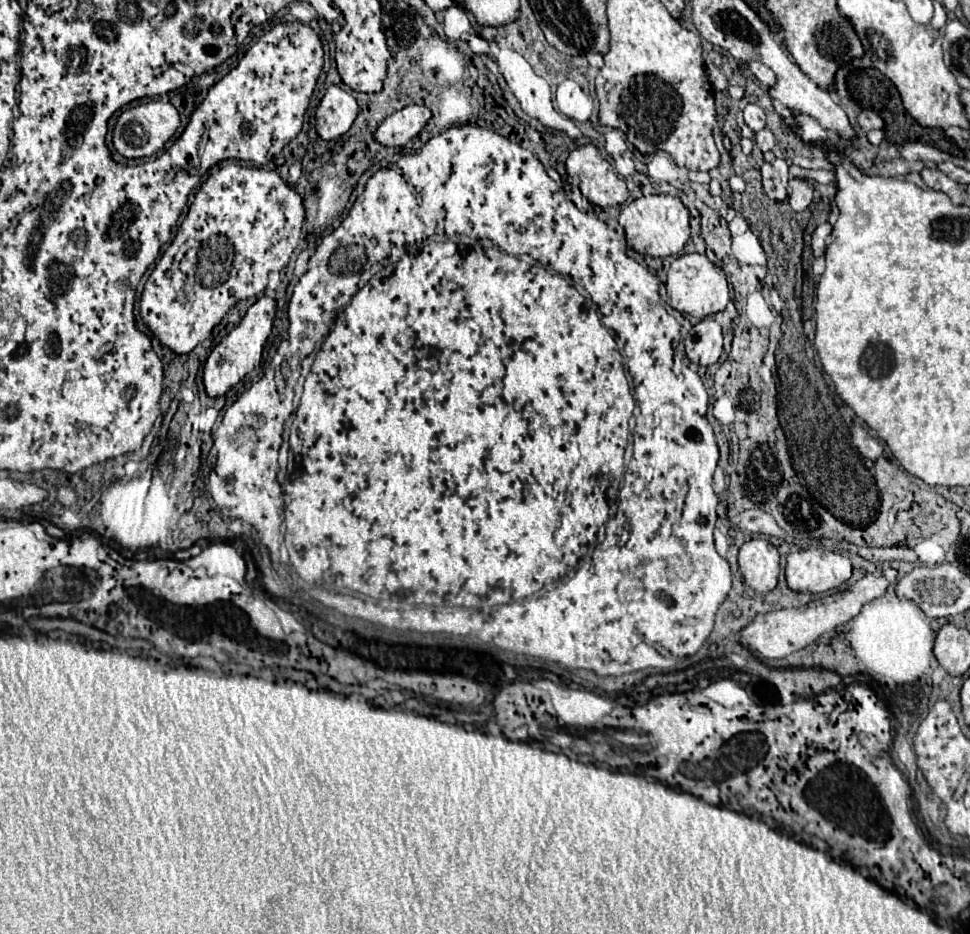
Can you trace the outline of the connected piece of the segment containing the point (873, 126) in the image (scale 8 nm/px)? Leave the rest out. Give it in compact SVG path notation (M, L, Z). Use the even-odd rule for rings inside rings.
M862 110L858 114L858 126L862 128L862 132L870 132L870 130L882 130L884 122L882 122L882 118L876 112Z

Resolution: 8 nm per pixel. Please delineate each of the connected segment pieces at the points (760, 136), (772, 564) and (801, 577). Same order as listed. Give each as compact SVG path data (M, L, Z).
M764 128L764 130L760 130L760 132L756 132L756 136L754 136L754 142L758 144L758 148L762 150L762 152L768 152L768 150L772 150L774 148L774 134L768 130L768 128Z
M754 538L740 546L738 554L740 572L744 582L758 594L768 594L776 588L776 580L780 574L780 558L776 546L772 546L766 538Z
M798 550L786 558L786 582L796 592L824 594L842 588L852 576L846 556L830 550Z

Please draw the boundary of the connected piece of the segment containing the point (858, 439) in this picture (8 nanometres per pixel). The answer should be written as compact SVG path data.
M854 424L854 426L852 426L852 442L854 442L854 446L860 450L860 454L862 454L864 458L872 460L872 462L876 462L876 460L884 454L884 446L882 446L876 438L872 438L872 436L868 434L868 430L862 428L860 424Z

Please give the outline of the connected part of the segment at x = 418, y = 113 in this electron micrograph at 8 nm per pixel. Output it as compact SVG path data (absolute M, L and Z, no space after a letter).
M406 106L378 124L374 140L378 140L382 146L404 146L408 140L418 136L430 116L432 112L426 106Z

